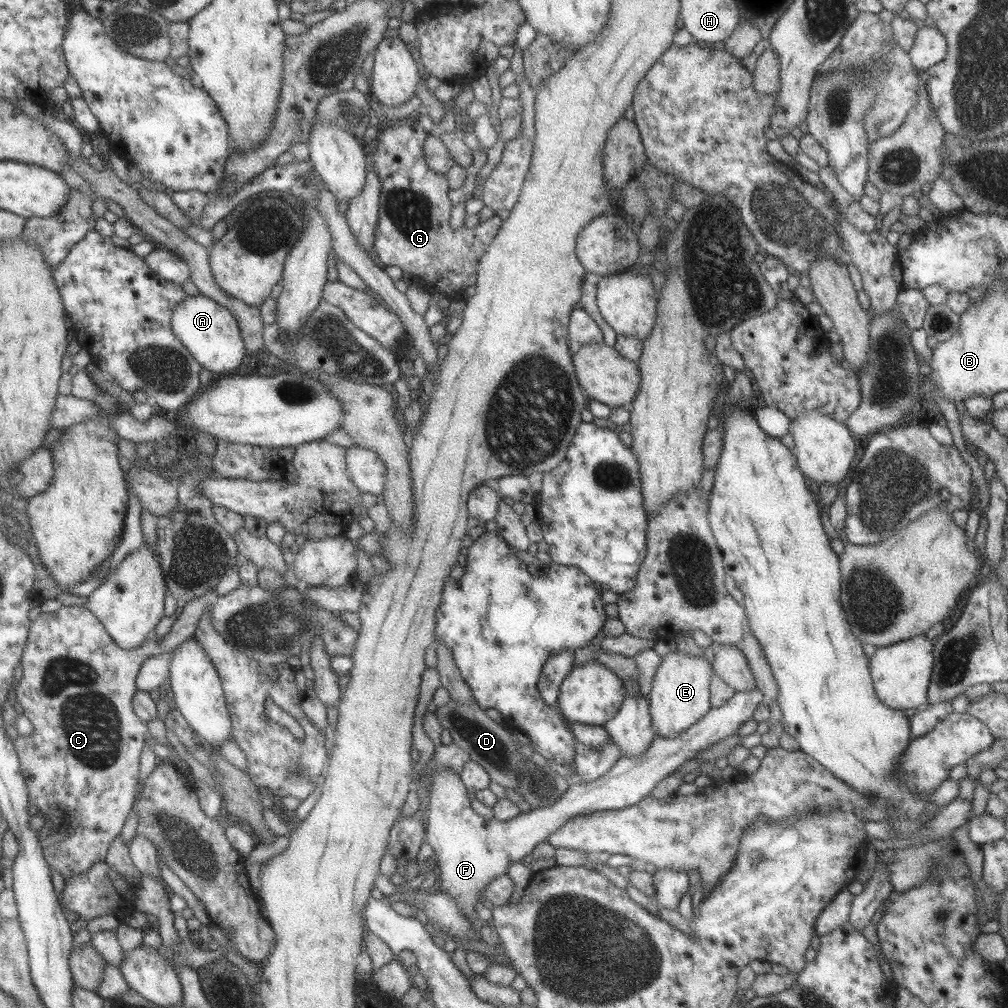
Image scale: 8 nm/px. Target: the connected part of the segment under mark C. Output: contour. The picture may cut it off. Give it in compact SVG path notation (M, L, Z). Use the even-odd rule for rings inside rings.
M209 589L201 596L186 602L183 605L181 612L177 615L177 618L173 621L170 631L161 640L158 640L158 638L152 635L152 637L135 650L123 650L122 648L119 648L107 634L104 626L97 620L97 618L95 618L95 616L93 616L93 613L90 613L85 607L81 607L81 605L61 605L60 608L54 612L39 613L31 623L30 629L28 630L28 637L20 658L22 676L20 680L14 684L14 692L17 704L23 709L22 715L30 720L33 732L32 735L27 738L18 736L13 741L13 748L15 748L15 754L17 754L19 760L21 774L23 778L25 778L28 803L34 804L37 807L37 813L41 814L43 820L45 820L45 827L36 832L36 836L39 839L42 848L43 858L50 870L59 872L63 879L74 874L85 872L93 863L104 860L104 856L109 848L109 843L113 838L119 836L125 819L135 804L139 755L141 755L141 751L143 750L146 737L149 736L149 730L147 729L146 723L141 722L141 720L135 716L131 704L133 695L138 691L134 681L138 673L138 668L149 655L165 651L173 651L175 648L178 648L182 642L192 638L199 617L206 609L206 606L211 605L209 600L214 595L214 589Z

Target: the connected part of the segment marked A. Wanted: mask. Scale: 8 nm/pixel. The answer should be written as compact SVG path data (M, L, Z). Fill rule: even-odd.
M198 294L184 296L181 305L177 305L171 313L171 332L181 342L202 368L225 374L235 370L244 356L244 344L235 318L223 306Z

